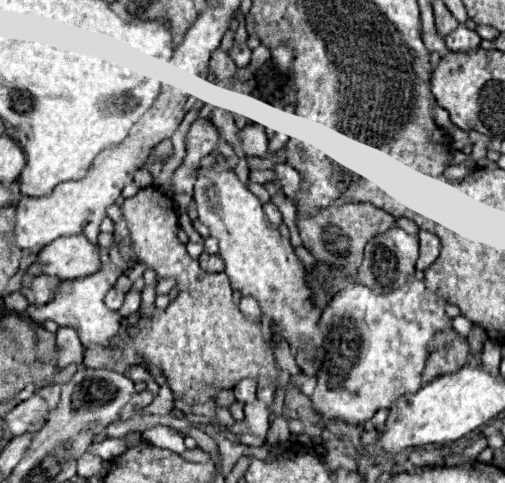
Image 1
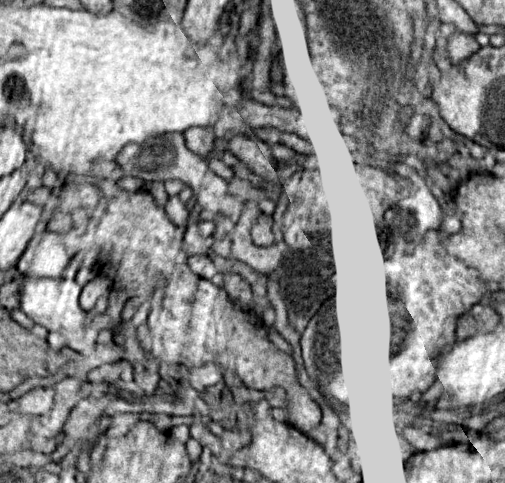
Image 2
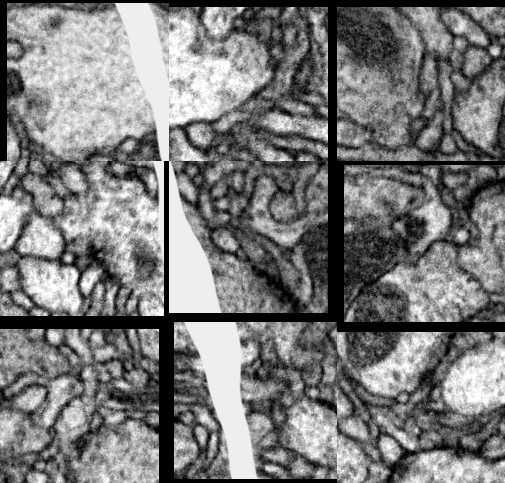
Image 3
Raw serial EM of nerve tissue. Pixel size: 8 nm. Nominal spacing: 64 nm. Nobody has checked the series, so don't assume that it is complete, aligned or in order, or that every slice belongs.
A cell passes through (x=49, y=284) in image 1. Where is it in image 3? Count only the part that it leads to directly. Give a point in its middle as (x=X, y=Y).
(x=8, y=280)

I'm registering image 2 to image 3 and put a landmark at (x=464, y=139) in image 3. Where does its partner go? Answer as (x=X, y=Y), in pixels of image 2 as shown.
(x=451, y=127)

